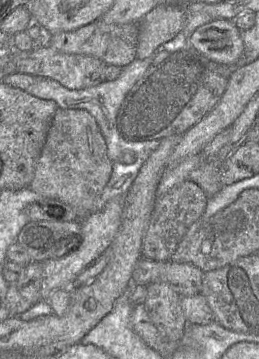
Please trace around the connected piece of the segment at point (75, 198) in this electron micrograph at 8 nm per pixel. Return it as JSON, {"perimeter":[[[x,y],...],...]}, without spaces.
{"perimeter":[[[58,108],[37,161],[30,188],[44,198],[62,201],[74,208],[79,219],[99,211],[97,199],[112,173],[105,139],[95,118],[84,109]]]}

